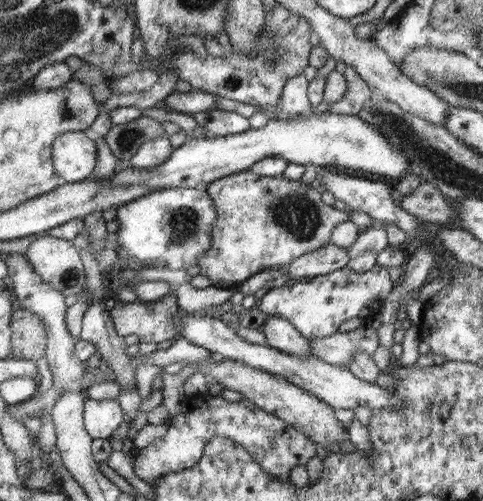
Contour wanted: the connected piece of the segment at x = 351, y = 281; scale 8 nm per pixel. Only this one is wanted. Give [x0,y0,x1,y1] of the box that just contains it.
[254,265,392,338]

